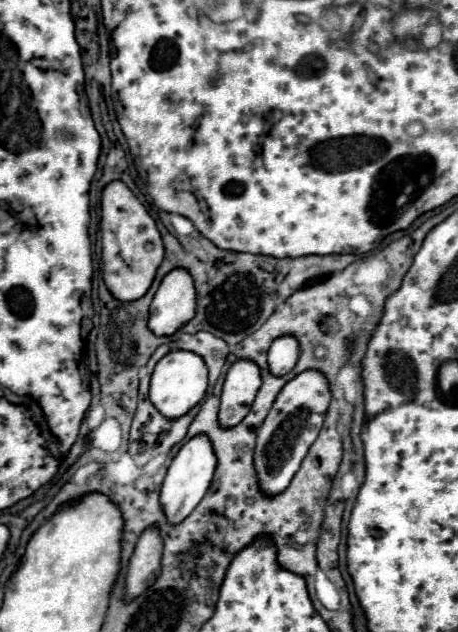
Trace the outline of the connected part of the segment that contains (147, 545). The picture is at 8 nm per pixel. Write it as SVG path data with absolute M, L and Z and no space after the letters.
M149 527L137 541L133 557L129 559L131 567L127 567L125 577L125 599L133 601L139 597L161 573L161 547L163 541L159 539L159 531Z

